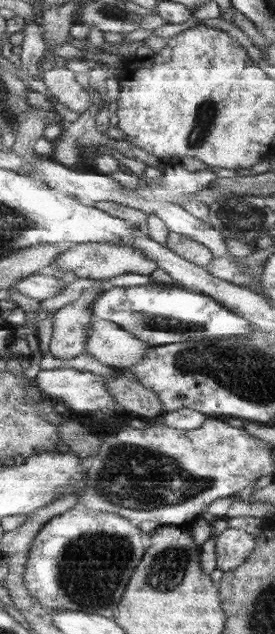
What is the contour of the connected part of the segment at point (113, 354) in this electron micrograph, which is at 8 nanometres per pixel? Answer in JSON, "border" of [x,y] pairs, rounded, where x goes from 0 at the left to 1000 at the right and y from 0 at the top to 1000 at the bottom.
{"border":[[[345,503],[320,522],[313,555],[367,574],[436,585],[469,584],[531,566],[553,547],[520,533],[418,508]]]}

